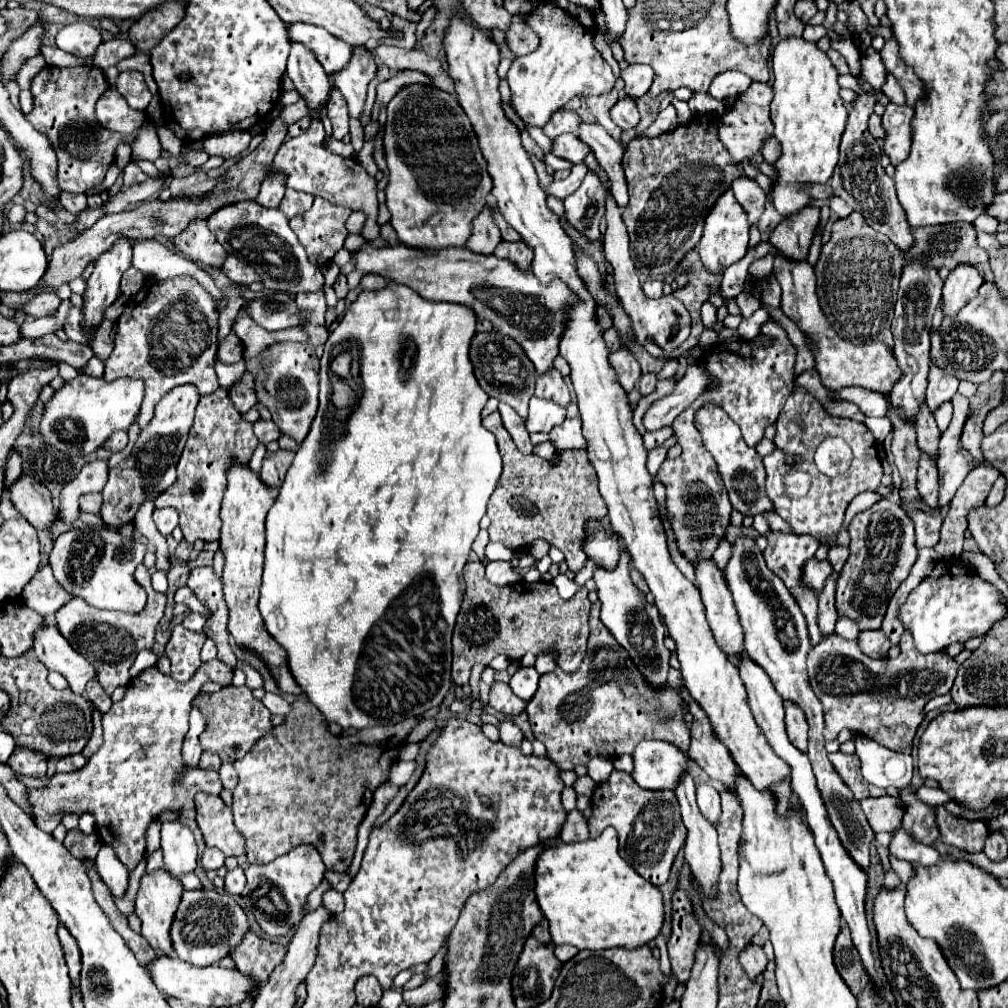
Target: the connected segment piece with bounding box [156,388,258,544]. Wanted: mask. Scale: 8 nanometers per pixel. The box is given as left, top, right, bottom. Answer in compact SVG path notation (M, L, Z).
M219 388L213 394L202 396L196 408L196 418L188 434L188 442L178 460L178 478L168 490L156 498L156 506L174 506L180 514L180 528L184 540L194 544L196 540L218 540L220 536L220 502L226 488L226 468L232 458L248 462L254 448L258 446L252 424L240 418L240 412L232 408L228 392Z

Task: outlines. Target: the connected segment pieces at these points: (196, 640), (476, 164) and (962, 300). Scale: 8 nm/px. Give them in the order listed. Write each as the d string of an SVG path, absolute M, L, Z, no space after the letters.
M182 624L174 626L166 644L166 656L172 662L172 678L176 682L188 682L200 666L200 648L204 644L204 632L190 632Z
M410 84L394 94L386 106L386 114L386 206L400 242L434 250L464 246L472 234L472 220L486 206L492 178L476 132L458 98L436 86Z
M962 264L960 268L952 270L942 288L942 314L954 318L960 308L964 308L978 294L982 282L984 278L974 266Z

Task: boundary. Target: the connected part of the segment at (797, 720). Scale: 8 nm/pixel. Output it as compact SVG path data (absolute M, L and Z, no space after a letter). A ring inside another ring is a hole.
M784 700L784 710L786 710L786 730L788 730L788 738L790 742L806 752L806 734L808 734L808 722L804 716L804 710L794 704L792 700Z

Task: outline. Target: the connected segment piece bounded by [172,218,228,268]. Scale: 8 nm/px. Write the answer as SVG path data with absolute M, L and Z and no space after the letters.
M194 218L184 232L174 236L172 244L186 258L212 268L222 268L224 258L228 256L224 248L220 248L212 232L208 230L206 220L200 220L200 218Z

